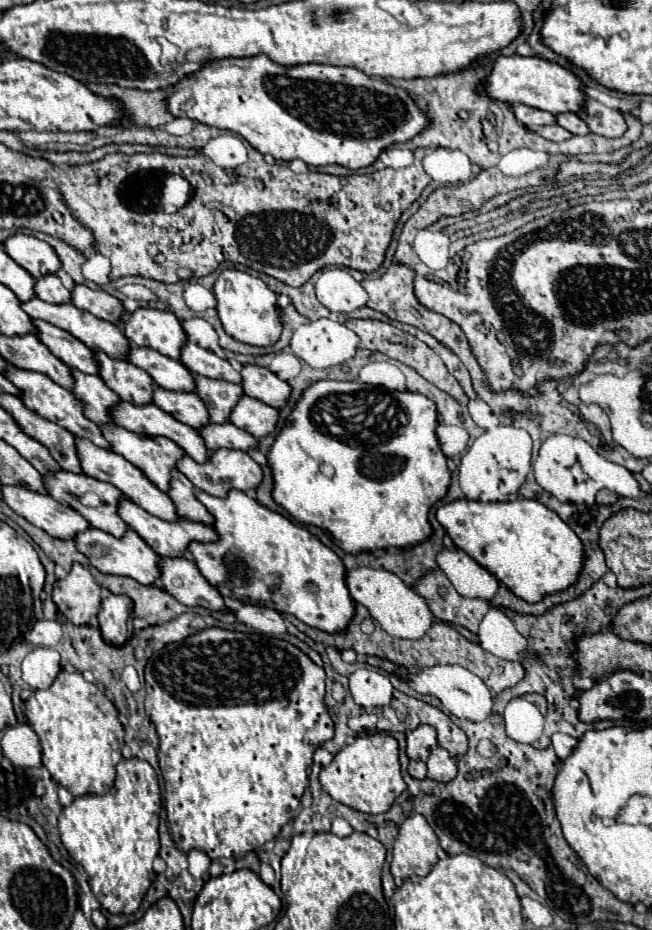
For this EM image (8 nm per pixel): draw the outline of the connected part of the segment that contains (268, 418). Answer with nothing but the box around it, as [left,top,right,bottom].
[230,395,278,437]

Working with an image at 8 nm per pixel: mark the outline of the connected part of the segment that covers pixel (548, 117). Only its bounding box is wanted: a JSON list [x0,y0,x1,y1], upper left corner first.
[512,105,556,131]

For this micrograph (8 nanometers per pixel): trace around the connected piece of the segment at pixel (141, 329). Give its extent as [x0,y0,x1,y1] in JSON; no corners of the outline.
[124,307,186,359]

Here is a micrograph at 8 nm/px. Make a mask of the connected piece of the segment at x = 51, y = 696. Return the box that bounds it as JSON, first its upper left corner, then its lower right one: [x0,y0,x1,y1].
[24,669,124,797]

